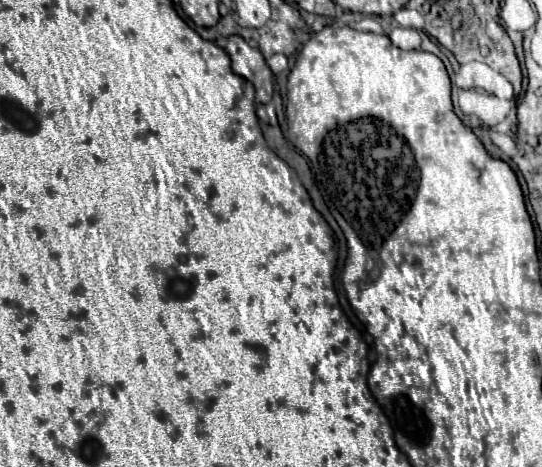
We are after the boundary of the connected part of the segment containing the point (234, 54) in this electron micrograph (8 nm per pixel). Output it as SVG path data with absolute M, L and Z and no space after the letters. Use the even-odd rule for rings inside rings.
M232 35L226 52L233 72L253 84L256 104L268 103L273 95L274 77L259 49L251 47L242 37Z

